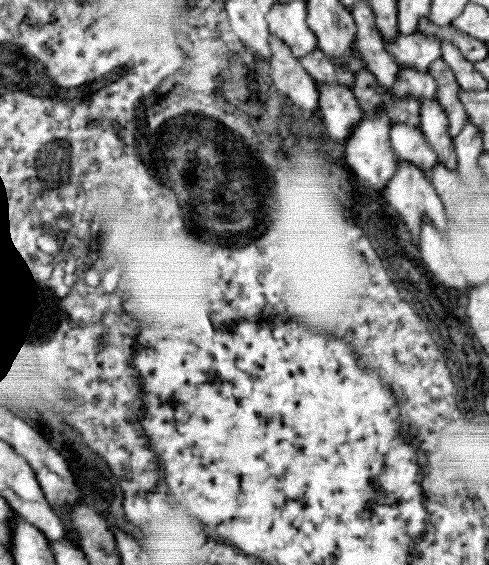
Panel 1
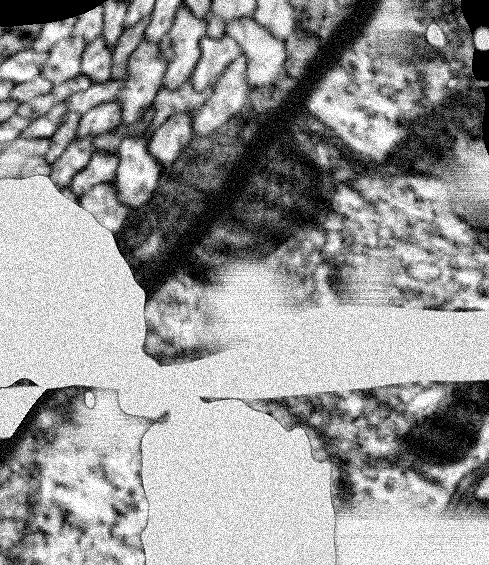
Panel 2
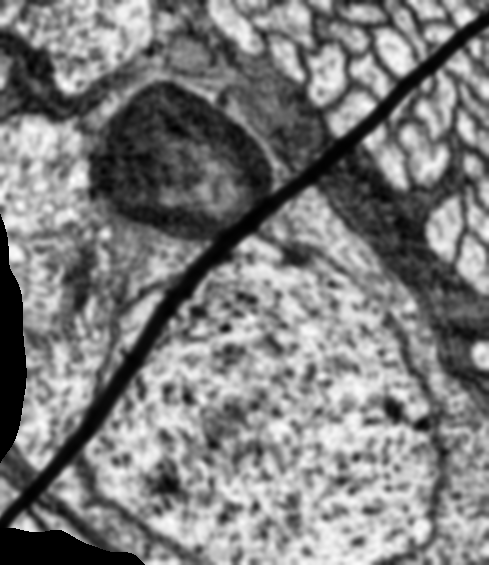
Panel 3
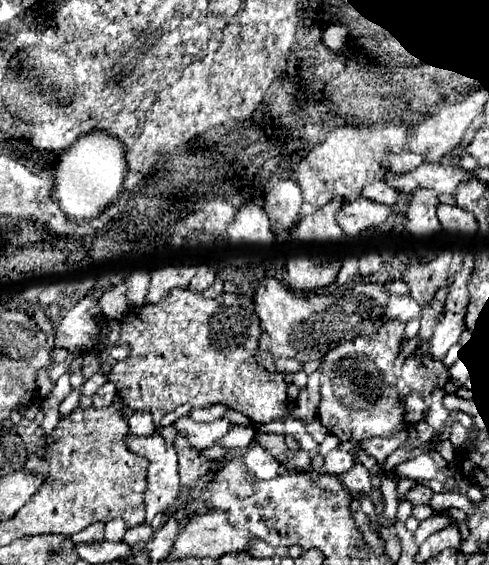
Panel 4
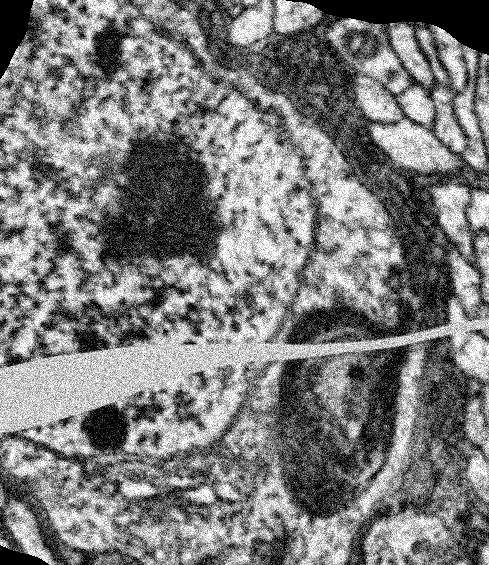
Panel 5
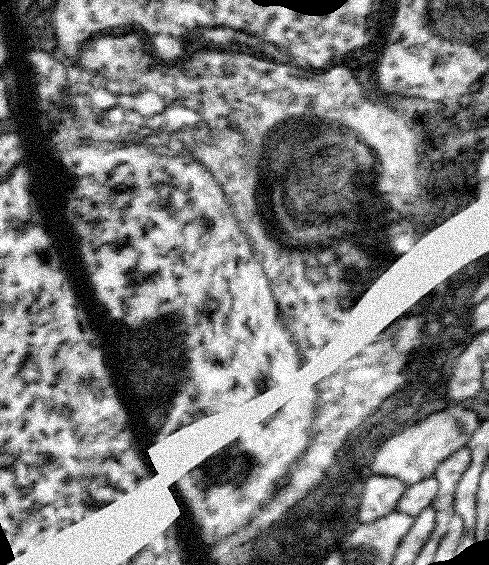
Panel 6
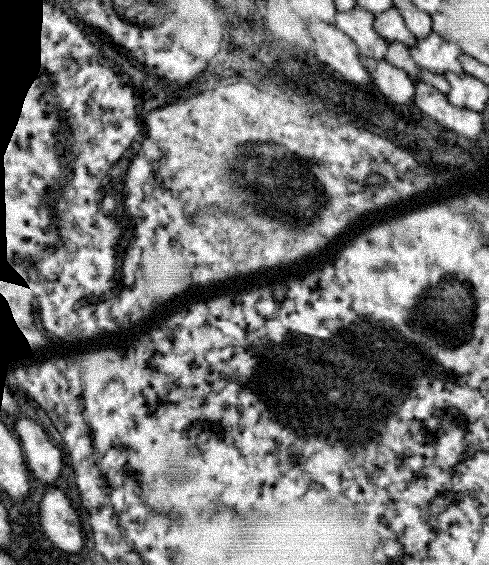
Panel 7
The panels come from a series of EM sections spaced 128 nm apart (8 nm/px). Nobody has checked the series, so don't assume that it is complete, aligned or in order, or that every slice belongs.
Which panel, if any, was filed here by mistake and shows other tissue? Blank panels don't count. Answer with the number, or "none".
4

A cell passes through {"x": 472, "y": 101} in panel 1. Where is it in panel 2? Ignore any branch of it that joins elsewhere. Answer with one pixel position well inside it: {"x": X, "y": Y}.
{"x": 7, "y": 170}

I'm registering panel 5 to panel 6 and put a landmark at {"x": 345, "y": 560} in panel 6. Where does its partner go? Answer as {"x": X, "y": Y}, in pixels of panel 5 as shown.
{"x": 363, "y": 44}

